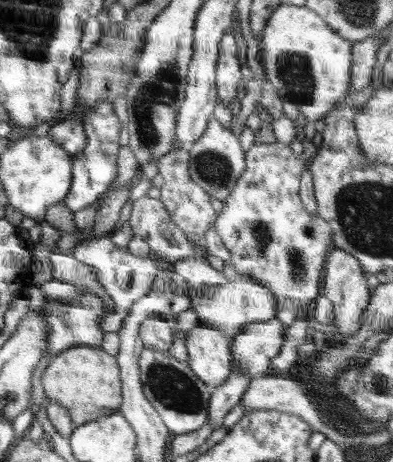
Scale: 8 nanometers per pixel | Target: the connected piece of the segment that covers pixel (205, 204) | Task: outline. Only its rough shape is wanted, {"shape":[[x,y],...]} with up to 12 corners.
{"shape":[[188,147],[158,161],[160,200],[193,242],[214,225],[210,195],[189,175]]}

